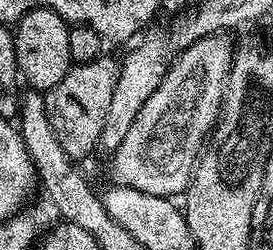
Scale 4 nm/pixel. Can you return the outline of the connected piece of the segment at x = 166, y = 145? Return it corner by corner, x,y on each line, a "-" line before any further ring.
210,36
192,42
181,50
183,52
178,58
176,55
170,61
169,70
163,76
159,88
151,92
151,96
138,112
135,124
131,124
127,136
123,136
123,144
119,144
119,148
112,151
112,181
116,185
130,186
143,194
167,199
177,196
173,194
181,196
188,191
193,172
197,169
199,159
220,119
227,83
233,69
234,47
229,47
225,42
216,42
217,40

